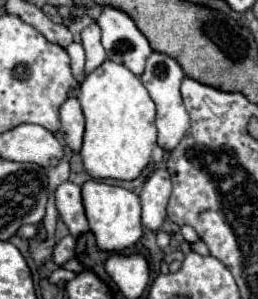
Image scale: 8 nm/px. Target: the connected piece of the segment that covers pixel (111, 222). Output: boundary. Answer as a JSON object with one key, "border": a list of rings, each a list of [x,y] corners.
{"border":[[[88,179],[82,185],[82,201],[86,209],[86,219],[90,223],[90,231],[96,235],[96,243],[102,251],[118,253],[142,237],[142,223],[140,223],[140,199],[136,193],[120,187],[110,185],[104,181]]]}

